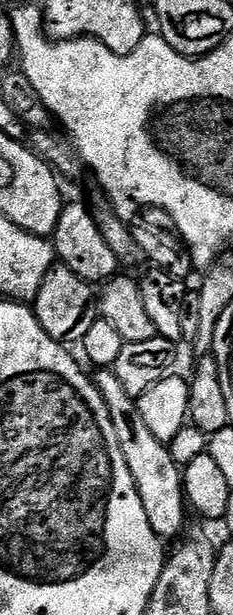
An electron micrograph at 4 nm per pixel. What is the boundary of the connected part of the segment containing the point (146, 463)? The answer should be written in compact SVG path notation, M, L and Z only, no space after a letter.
M102 369L97 374L98 388L108 405L112 425L116 425L120 450L124 452L124 461L128 461L128 473L132 473L132 481L136 481L140 501L144 505L144 513L148 513L148 525L152 525L152 529L163 540L169 541L173 535L181 536L182 526L186 523L186 515L188 516L186 494L182 488L182 468L176 461L172 461L169 446L156 441L144 417L140 417L137 398L126 392L113 370Z

